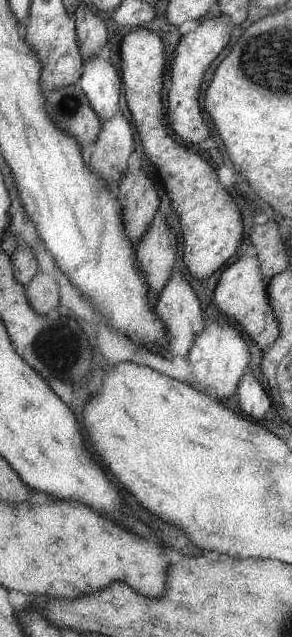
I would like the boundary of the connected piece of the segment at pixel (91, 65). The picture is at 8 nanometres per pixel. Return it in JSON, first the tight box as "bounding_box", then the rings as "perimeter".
{"bounding_box":[76,55,122,125],"perimeter":[[[106,55],[86,60],[84,67],[76,85],[86,94],[102,125],[121,113],[118,101],[122,80]]]}

